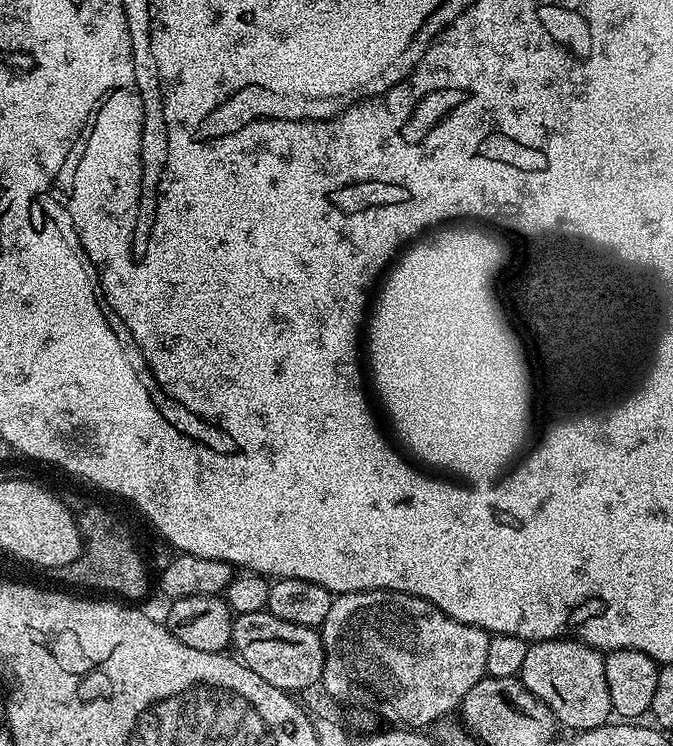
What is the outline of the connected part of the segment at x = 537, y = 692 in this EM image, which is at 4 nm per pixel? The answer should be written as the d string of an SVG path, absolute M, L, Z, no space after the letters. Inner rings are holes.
M561 638L559 640L537 640L529 643L526 650L526 662L522 662L519 680L556 716L557 725L568 727L568 730L583 730L585 728L597 728L609 723L613 715L610 702L610 686L606 686L606 666L604 665L605 653L591 648L579 638Z

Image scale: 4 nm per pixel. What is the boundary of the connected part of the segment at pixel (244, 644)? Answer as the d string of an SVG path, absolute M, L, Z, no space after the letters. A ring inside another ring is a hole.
M267 610L242 614L233 619L231 647L242 663L258 674L258 678L270 682L270 686L281 692L297 694L311 684L321 683L324 674L324 642L317 629L294 626L294 622L282 622L282 618L274 618L274 614Z

